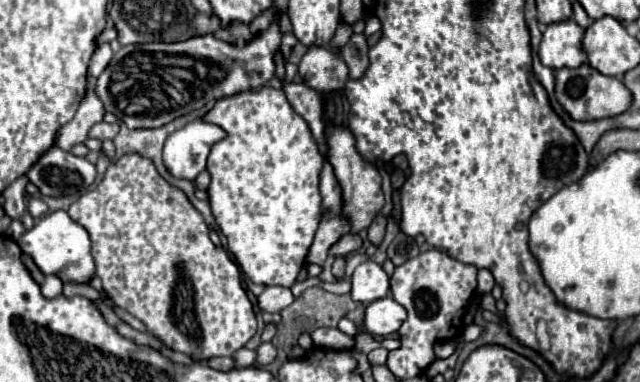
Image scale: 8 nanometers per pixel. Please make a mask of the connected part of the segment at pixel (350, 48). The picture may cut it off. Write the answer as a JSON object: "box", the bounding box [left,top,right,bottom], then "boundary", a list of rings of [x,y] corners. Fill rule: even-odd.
{"box":[341,34,369,78],"boundary":[[[353,34],[349,38],[349,42],[343,46],[341,58],[349,66],[349,78],[361,78],[363,72],[367,70],[367,66],[369,66],[367,50],[369,50],[369,46],[367,46],[365,34]]]}

